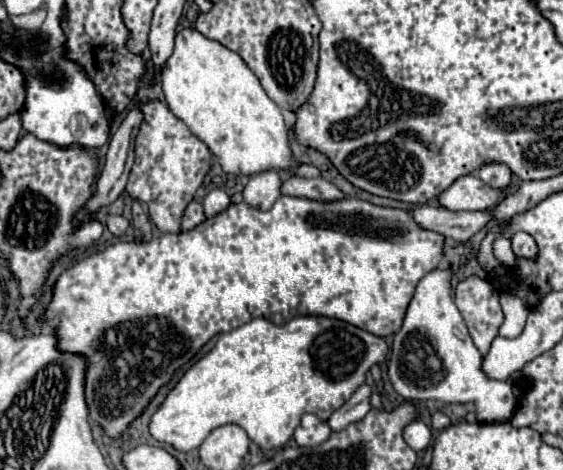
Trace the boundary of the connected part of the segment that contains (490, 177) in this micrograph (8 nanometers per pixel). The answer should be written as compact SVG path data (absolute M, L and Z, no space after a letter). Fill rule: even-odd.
M500 164L482 166L478 170L478 176L480 176L482 182L486 182L490 188L496 188L496 190L504 190L512 182L512 172L506 166L500 166Z

